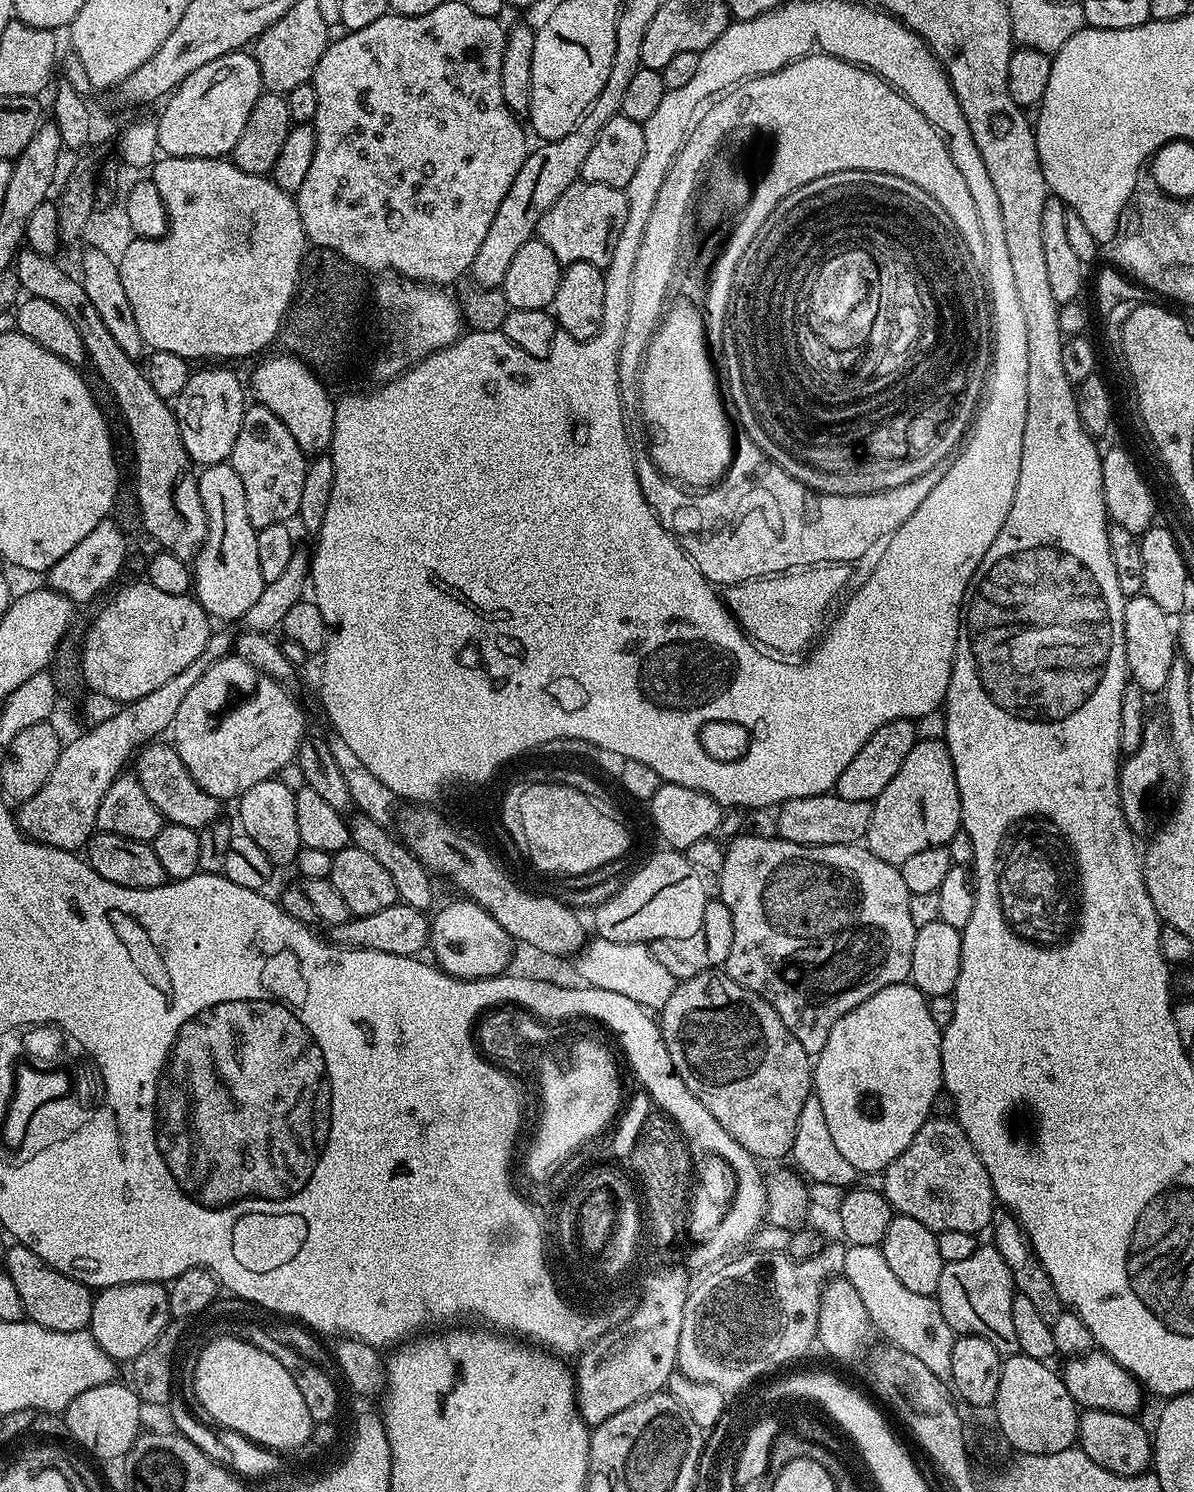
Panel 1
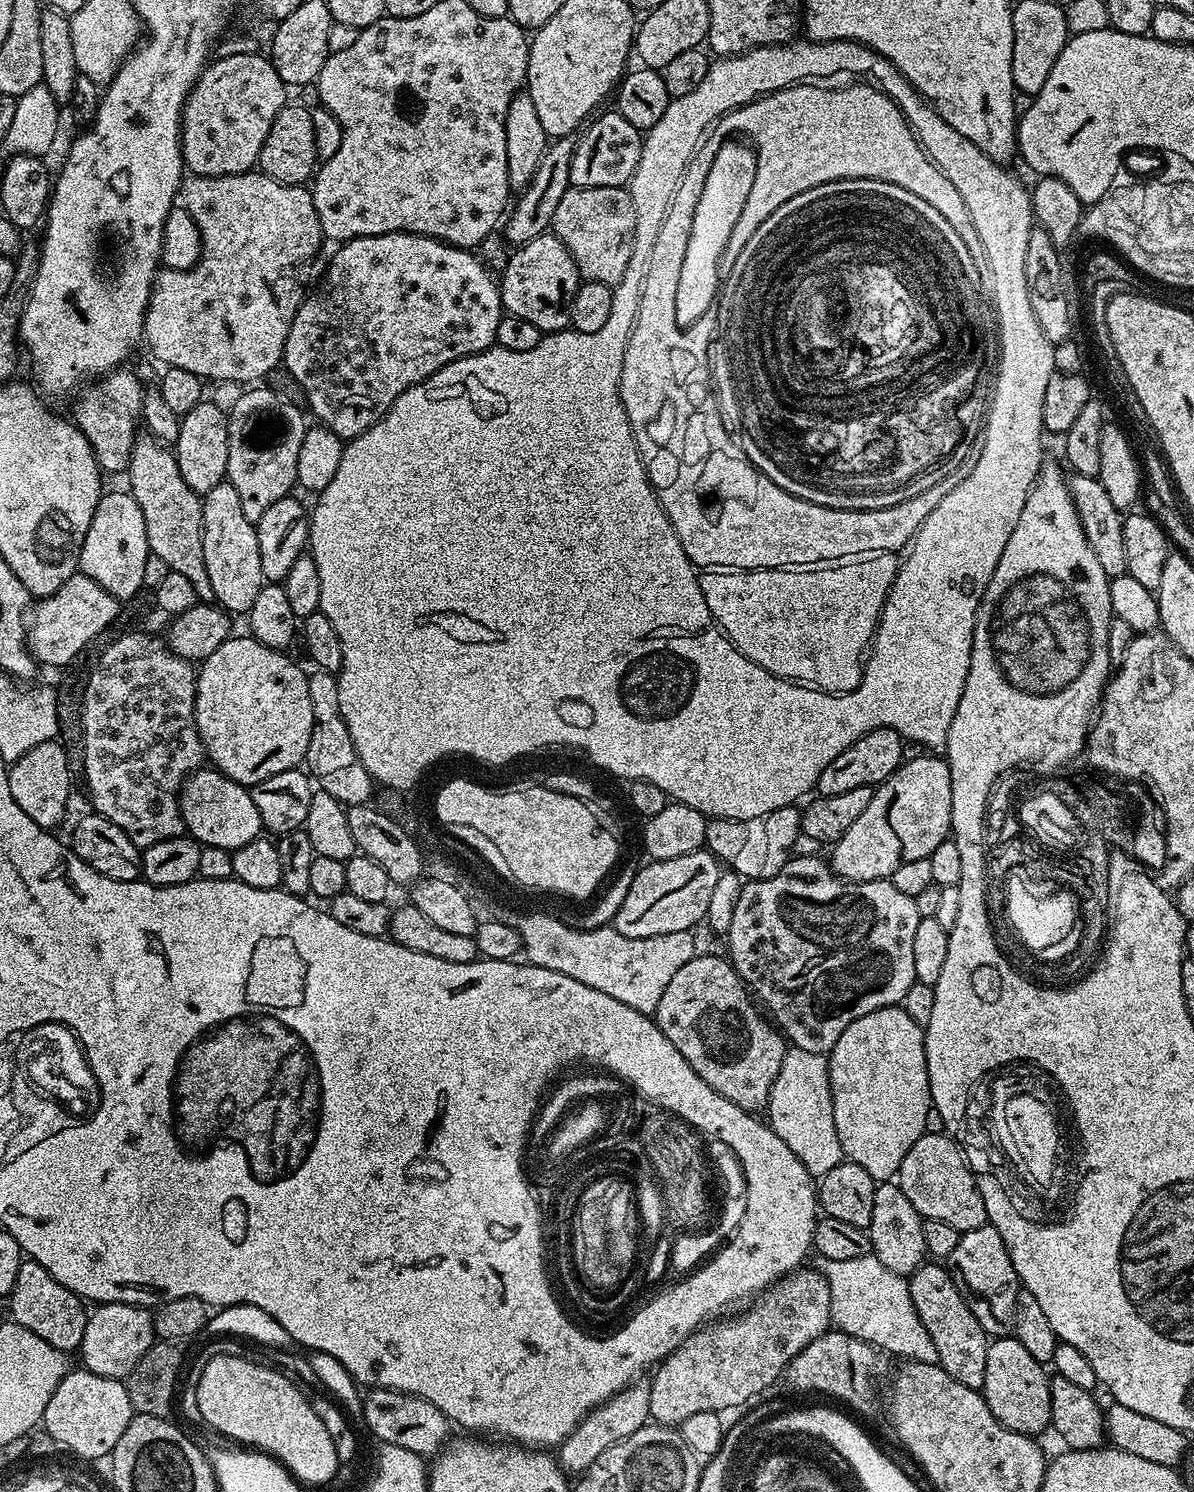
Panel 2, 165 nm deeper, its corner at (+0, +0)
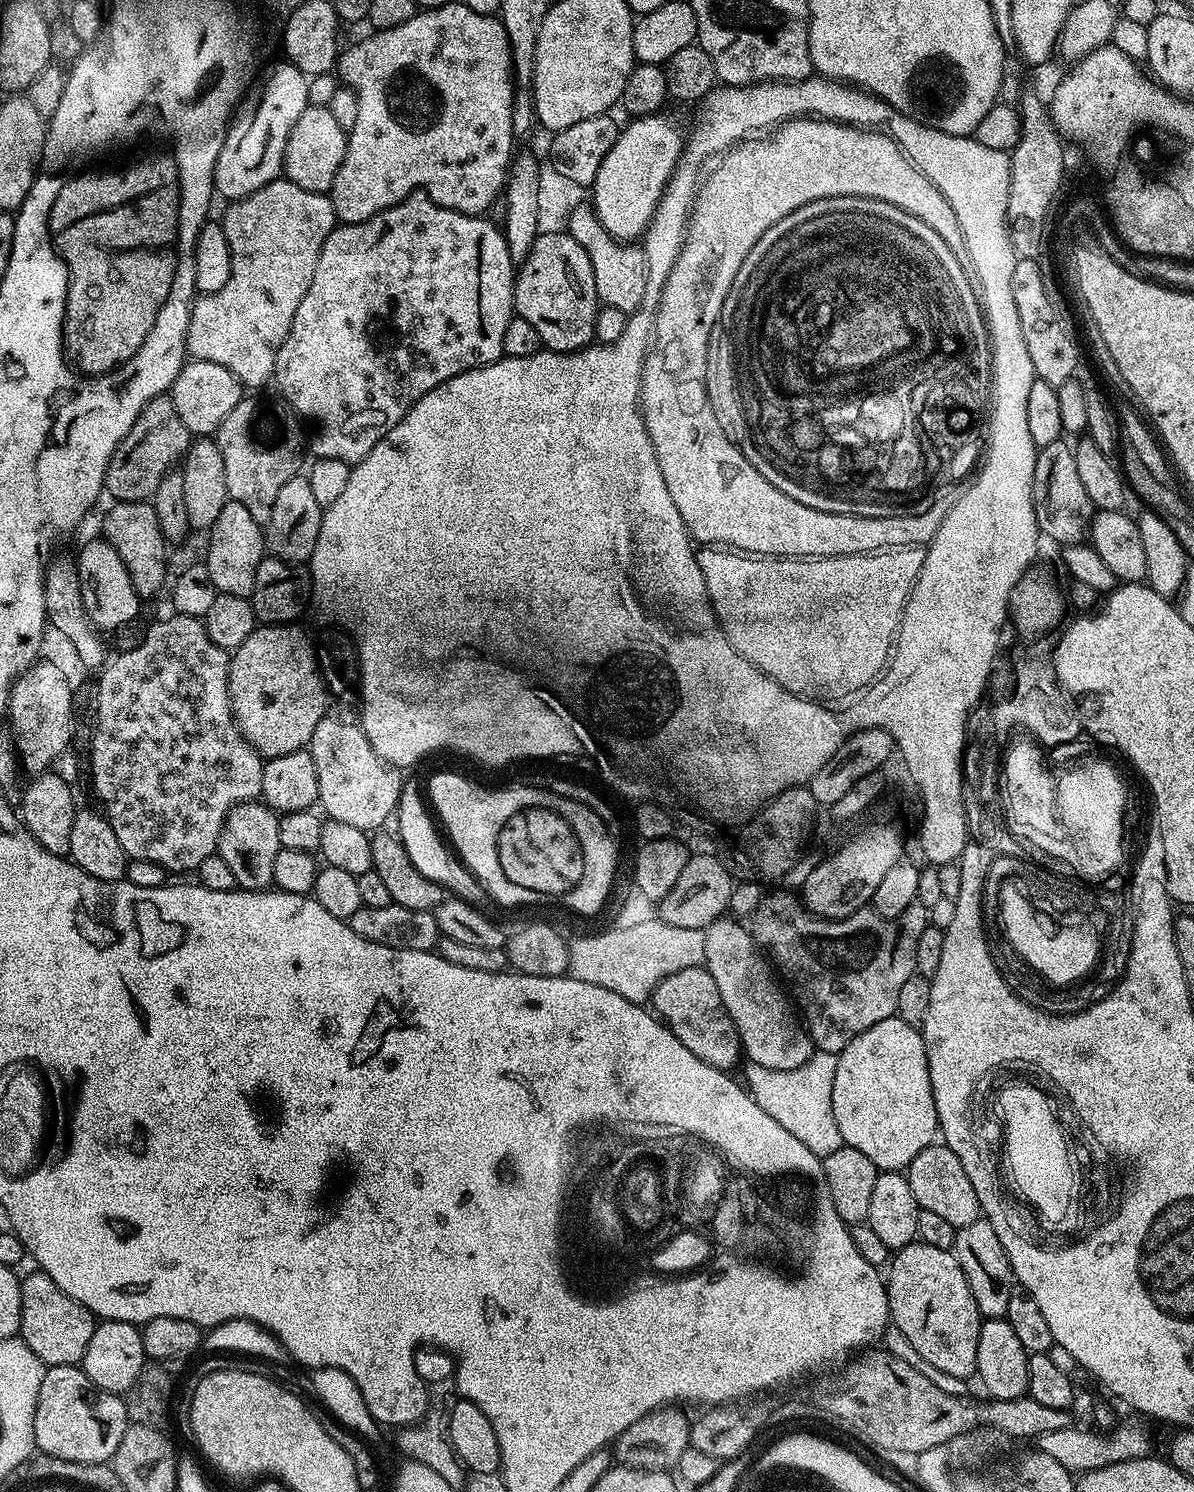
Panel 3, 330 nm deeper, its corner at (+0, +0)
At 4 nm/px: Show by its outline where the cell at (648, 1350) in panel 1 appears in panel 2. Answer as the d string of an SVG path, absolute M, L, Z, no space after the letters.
M633 1382L622 1392L616 1392L604 1404L593 1408L581 1424L577 1424L574 1431L558 1445L558 1459L565 1473L582 1474L602 1454L602 1450L610 1450L614 1442L622 1442L622 1438L630 1438L634 1430L650 1420L650 1390L648 1384Z

